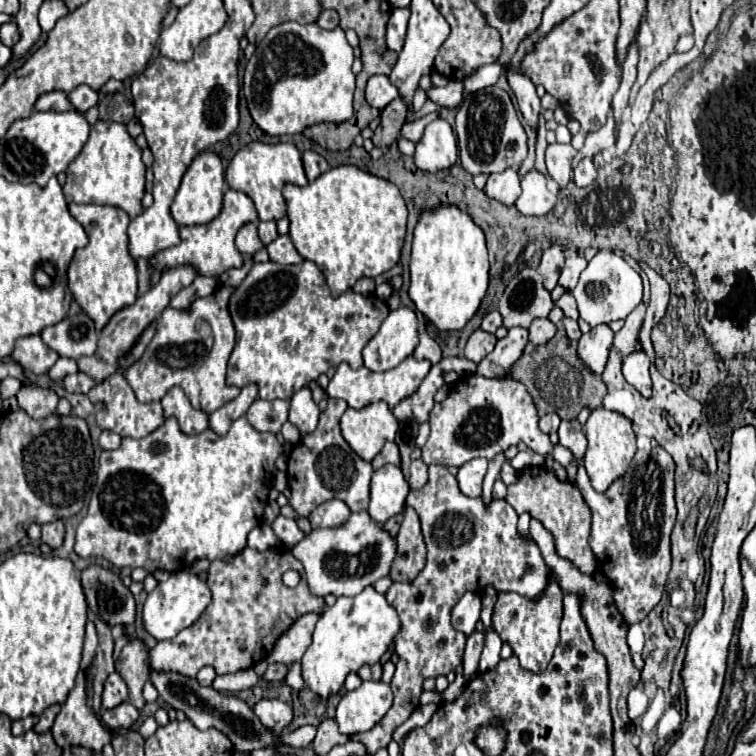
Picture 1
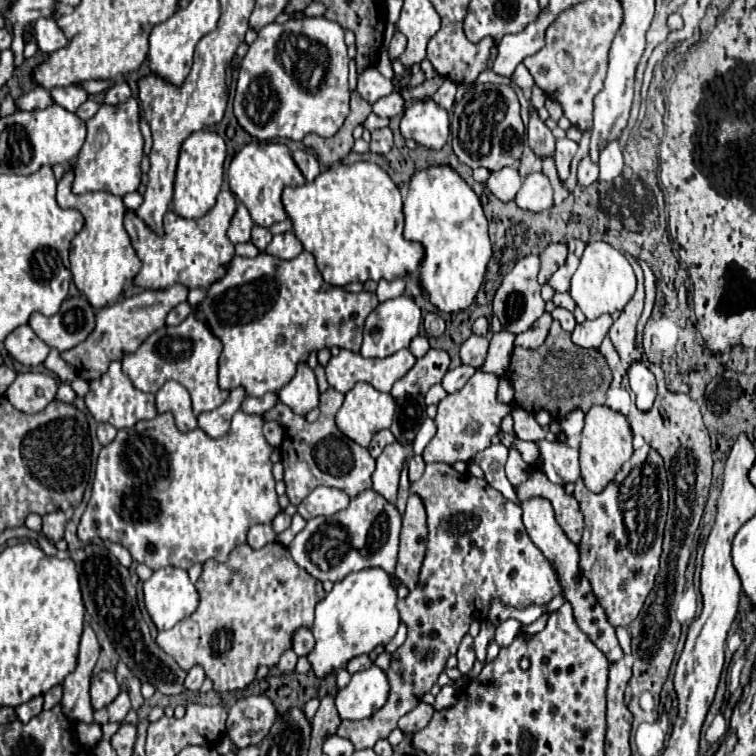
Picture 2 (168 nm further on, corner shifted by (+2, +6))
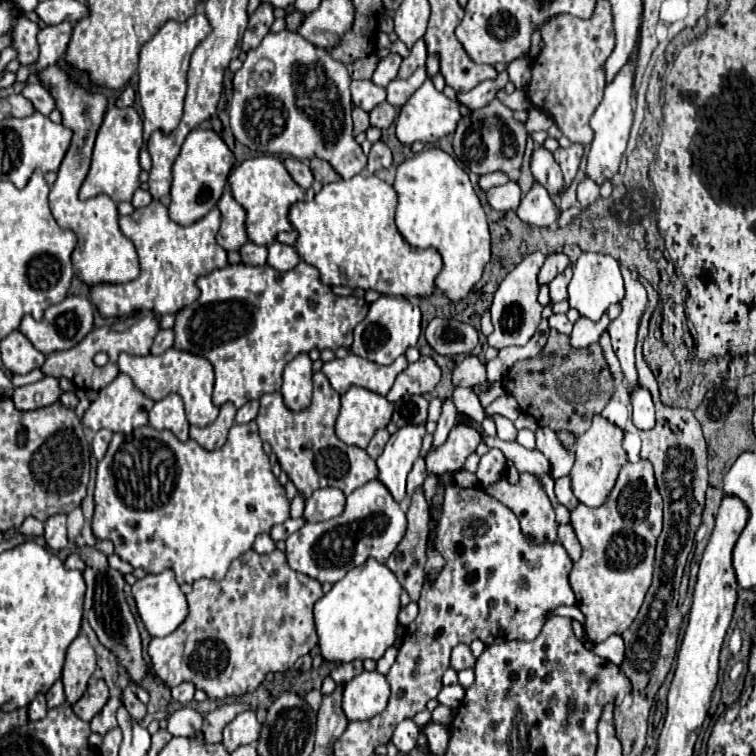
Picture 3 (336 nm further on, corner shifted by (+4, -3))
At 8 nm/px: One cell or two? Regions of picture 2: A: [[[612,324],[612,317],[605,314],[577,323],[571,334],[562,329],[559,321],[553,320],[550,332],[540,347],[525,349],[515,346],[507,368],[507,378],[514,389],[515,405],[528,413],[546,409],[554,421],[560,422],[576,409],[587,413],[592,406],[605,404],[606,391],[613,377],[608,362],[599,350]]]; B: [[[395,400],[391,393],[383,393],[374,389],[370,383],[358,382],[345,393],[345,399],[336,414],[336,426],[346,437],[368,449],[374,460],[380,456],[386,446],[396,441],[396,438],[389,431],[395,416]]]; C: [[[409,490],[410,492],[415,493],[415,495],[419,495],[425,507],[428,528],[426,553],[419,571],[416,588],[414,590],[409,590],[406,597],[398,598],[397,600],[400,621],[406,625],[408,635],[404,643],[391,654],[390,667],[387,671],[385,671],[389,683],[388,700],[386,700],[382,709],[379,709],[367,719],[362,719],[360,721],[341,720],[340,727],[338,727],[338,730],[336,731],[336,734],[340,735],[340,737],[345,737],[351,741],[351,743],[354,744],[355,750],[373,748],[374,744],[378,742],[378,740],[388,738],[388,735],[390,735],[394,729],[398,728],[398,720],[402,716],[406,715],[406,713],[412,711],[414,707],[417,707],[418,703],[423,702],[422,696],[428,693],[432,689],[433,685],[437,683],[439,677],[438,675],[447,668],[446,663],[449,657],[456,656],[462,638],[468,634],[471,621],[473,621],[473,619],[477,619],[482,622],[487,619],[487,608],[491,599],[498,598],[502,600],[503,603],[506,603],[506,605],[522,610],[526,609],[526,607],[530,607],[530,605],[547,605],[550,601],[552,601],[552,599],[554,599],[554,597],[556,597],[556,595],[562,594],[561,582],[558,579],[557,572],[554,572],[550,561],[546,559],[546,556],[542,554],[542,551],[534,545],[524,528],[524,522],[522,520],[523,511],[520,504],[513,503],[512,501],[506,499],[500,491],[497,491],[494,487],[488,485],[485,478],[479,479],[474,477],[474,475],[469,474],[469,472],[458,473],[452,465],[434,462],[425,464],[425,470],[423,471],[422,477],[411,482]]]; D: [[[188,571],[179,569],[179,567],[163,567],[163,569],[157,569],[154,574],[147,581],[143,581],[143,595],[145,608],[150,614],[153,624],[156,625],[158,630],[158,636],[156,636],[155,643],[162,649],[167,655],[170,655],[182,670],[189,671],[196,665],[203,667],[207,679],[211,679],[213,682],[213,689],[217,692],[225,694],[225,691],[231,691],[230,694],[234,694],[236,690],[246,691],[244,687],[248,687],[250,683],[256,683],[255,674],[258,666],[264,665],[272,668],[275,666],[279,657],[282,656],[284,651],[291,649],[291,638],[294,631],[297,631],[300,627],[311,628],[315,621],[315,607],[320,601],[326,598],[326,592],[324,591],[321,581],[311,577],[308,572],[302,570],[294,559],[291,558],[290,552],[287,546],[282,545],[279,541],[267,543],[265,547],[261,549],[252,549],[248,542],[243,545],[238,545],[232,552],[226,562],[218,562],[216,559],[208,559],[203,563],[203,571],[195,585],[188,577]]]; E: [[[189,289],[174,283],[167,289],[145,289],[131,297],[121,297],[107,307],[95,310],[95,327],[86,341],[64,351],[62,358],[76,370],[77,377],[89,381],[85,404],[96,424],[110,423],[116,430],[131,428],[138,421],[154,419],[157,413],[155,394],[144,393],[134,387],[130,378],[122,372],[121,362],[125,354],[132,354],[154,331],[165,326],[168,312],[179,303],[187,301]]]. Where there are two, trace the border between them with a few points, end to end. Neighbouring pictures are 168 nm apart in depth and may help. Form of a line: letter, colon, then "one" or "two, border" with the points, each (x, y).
A: two, border (571, 334), (570, 338), (575, 344), (583, 348), (598, 350)
B: two, border (388, 429), (380, 430), (371, 439), (367, 448)
C: one
D: two, border (195, 585), (198, 594), (197, 607), (170, 628), (159, 632)
E: two, border (120, 362), (115, 359), (98, 378), (93, 378), (89, 382)

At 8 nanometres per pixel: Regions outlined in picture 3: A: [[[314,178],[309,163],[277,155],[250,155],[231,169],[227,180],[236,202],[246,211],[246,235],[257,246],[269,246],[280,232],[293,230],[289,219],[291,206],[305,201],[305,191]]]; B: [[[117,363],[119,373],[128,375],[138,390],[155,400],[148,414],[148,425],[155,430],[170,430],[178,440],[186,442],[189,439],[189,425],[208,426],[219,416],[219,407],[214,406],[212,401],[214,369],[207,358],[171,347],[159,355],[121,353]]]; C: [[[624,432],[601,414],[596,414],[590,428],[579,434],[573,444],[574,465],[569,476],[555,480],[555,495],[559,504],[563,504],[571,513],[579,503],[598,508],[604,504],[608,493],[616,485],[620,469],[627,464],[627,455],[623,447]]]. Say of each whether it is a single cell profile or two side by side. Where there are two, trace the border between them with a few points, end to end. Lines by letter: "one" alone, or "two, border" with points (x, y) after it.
A: two, border (283, 158), (283, 166), (304, 191)
B: two, border (155, 401), (168, 393), (174, 392), (184, 404), (184, 414), (189, 424)
C: two, border (569, 476), (571, 491), (578, 503)

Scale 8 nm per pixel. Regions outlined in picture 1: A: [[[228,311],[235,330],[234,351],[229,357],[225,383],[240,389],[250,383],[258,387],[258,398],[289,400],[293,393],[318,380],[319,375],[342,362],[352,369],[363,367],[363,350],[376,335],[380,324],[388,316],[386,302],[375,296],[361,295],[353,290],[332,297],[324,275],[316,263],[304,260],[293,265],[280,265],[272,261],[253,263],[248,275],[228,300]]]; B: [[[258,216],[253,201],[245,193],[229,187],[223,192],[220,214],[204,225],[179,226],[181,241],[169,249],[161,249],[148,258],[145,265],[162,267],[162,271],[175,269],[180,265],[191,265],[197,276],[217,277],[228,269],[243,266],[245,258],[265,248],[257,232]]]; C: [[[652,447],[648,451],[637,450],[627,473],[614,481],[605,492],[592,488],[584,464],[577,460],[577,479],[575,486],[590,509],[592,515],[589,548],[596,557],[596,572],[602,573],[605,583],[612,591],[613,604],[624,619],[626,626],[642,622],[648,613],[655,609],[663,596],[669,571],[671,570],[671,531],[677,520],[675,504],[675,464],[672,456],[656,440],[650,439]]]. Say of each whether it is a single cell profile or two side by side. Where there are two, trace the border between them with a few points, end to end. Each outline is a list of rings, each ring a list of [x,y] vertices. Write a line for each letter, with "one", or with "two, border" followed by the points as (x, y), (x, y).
A: one
B: two, border (256, 222), (248, 221), (235, 234), (235, 247), (245, 257)
C: one

